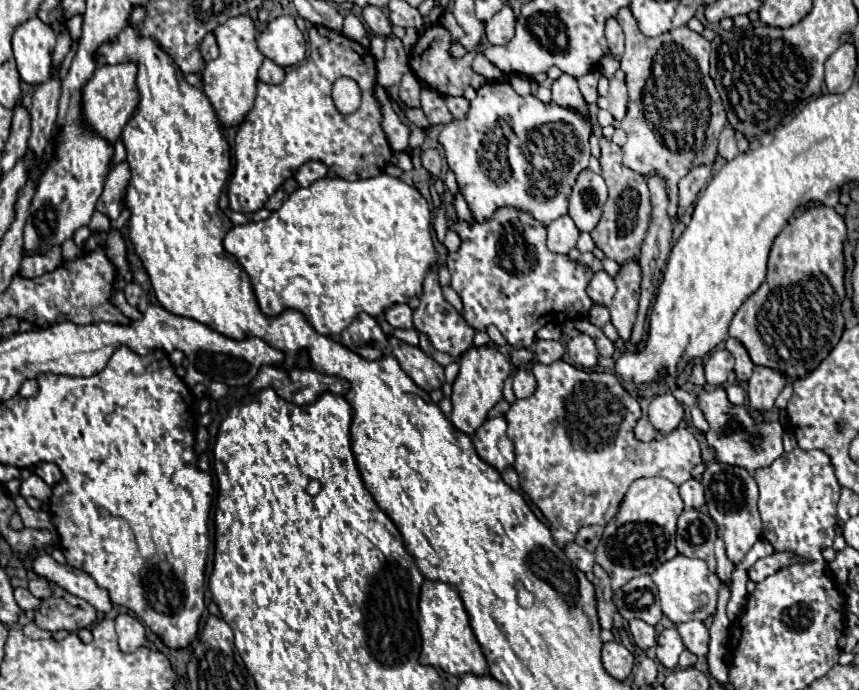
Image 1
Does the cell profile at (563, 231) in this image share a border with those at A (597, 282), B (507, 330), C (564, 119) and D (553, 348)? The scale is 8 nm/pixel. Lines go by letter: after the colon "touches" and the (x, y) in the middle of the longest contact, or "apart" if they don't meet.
A: apart
B: touches (548, 247)
C: touches (556, 218)
D: apart

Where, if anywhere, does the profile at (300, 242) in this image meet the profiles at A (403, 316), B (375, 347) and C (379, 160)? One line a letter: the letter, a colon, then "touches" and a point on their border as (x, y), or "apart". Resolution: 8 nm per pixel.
A: touches (395, 304)
B: touches (354, 319)
C: touches (356, 179)

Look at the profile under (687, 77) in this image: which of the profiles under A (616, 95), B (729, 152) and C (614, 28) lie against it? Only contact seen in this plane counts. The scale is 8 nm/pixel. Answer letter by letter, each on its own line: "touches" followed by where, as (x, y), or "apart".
A: touches (628, 101)
B: touches (718, 140)
C: touches (623, 36)

